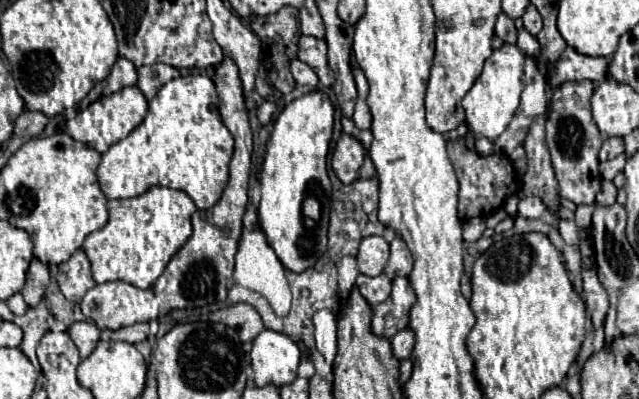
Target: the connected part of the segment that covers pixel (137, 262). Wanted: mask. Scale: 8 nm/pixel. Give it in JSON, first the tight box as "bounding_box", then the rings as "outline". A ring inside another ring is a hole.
{"bounding_box":[83,187,197,289],"outline":[[[151,187],[139,197],[115,199],[107,203],[109,221],[103,229],[93,231],[83,251],[91,263],[97,283],[125,281],[139,289],[149,289],[167,267],[169,259],[191,237],[191,215],[197,211],[191,197],[167,187]]]}

